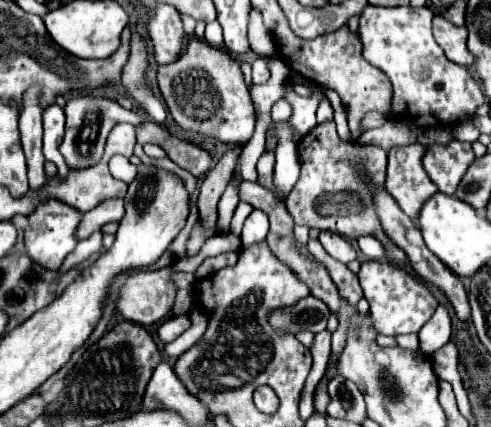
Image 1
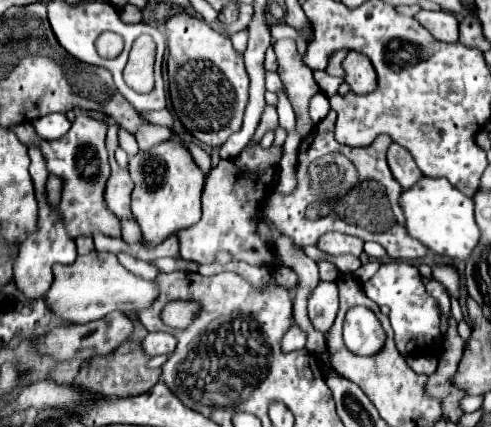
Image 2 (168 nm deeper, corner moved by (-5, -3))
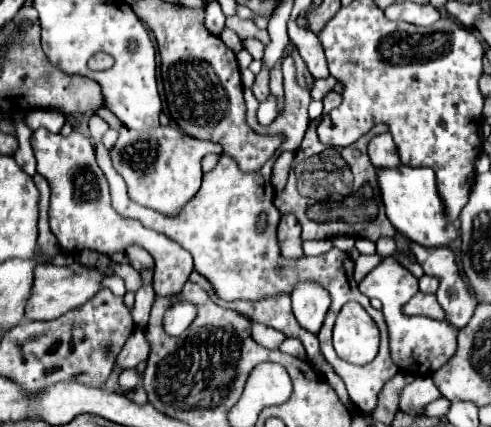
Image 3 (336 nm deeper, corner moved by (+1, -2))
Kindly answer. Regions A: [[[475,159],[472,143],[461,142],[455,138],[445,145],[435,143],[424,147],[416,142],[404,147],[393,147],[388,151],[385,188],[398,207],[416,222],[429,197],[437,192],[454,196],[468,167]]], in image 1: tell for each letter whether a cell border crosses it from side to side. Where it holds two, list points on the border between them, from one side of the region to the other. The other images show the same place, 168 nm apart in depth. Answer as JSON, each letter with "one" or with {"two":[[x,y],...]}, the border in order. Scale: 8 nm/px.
{"A":{"two":[[424,147],[421,158],[422,166],[438,191]]}}

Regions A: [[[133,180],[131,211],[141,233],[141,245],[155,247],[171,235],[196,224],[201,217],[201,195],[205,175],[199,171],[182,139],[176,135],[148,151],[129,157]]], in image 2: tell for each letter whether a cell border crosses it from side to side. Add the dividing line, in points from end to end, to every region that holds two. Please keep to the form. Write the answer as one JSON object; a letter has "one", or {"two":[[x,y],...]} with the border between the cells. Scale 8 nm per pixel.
{"A":"one"}

